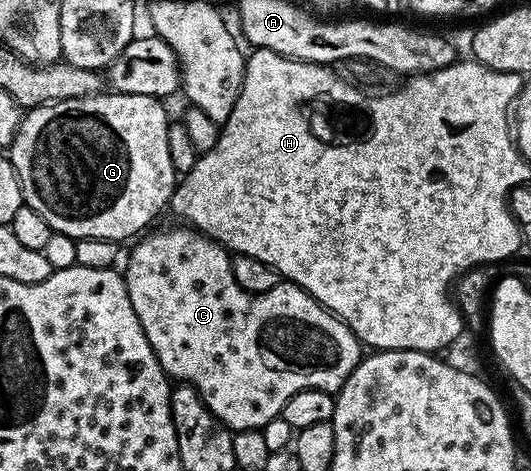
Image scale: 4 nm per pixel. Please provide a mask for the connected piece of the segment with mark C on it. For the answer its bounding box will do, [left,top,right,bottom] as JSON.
[124,228,364,431]

